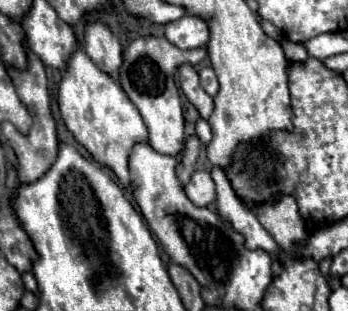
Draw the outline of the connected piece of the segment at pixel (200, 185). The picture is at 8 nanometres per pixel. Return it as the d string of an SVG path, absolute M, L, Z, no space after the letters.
M197 170L191 176L191 182L185 188L185 194L191 198L193 204L197 206L211 206L215 202L215 182L209 172Z

